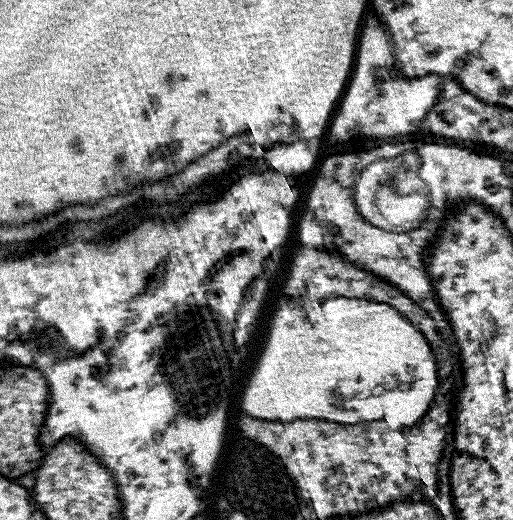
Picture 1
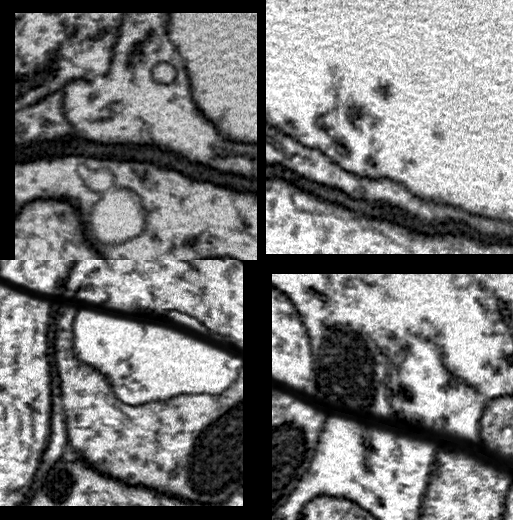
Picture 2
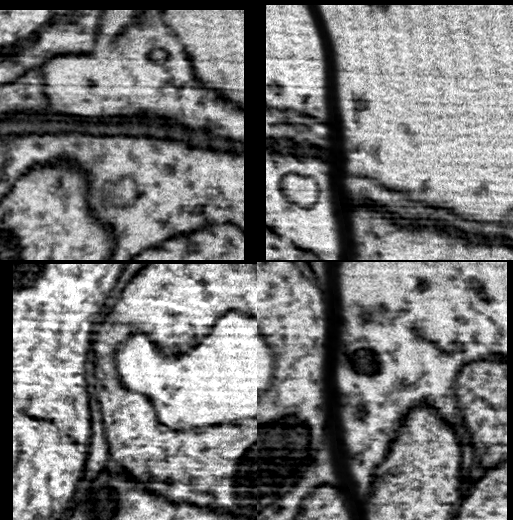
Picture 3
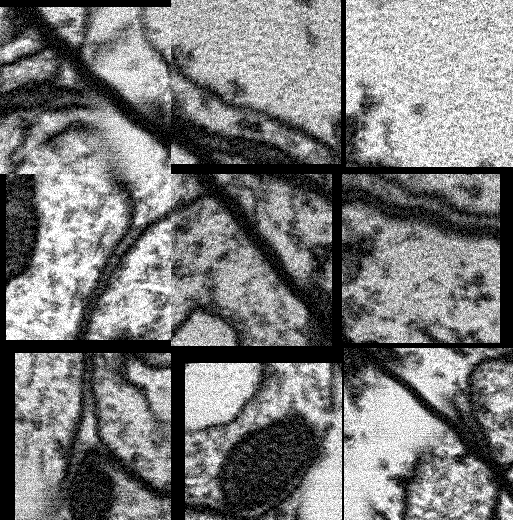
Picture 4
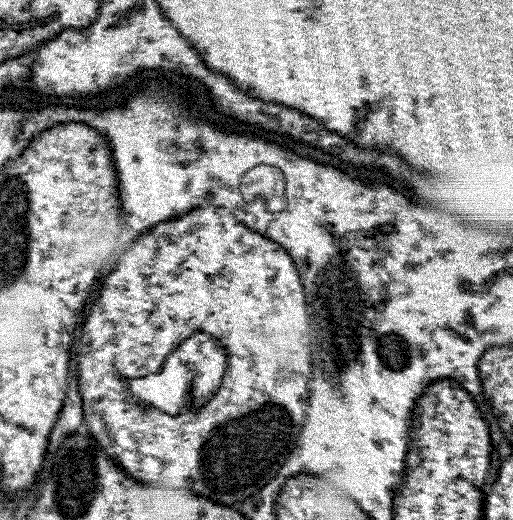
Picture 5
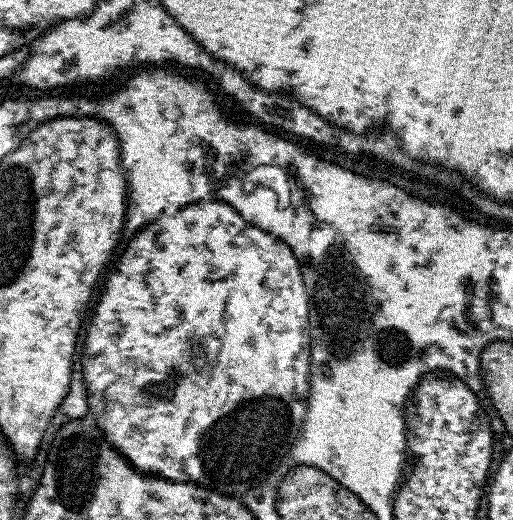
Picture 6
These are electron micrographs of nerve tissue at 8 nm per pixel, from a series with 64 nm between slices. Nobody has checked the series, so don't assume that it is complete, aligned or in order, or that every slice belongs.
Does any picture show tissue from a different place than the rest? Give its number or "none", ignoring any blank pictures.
none

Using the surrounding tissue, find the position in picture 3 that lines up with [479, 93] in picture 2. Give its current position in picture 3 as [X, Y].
[453, 101]

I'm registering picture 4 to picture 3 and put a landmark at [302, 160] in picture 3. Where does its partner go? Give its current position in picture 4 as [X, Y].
[241, 178]

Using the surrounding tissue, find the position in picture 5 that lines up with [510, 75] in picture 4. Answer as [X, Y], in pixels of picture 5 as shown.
[512, 76]

